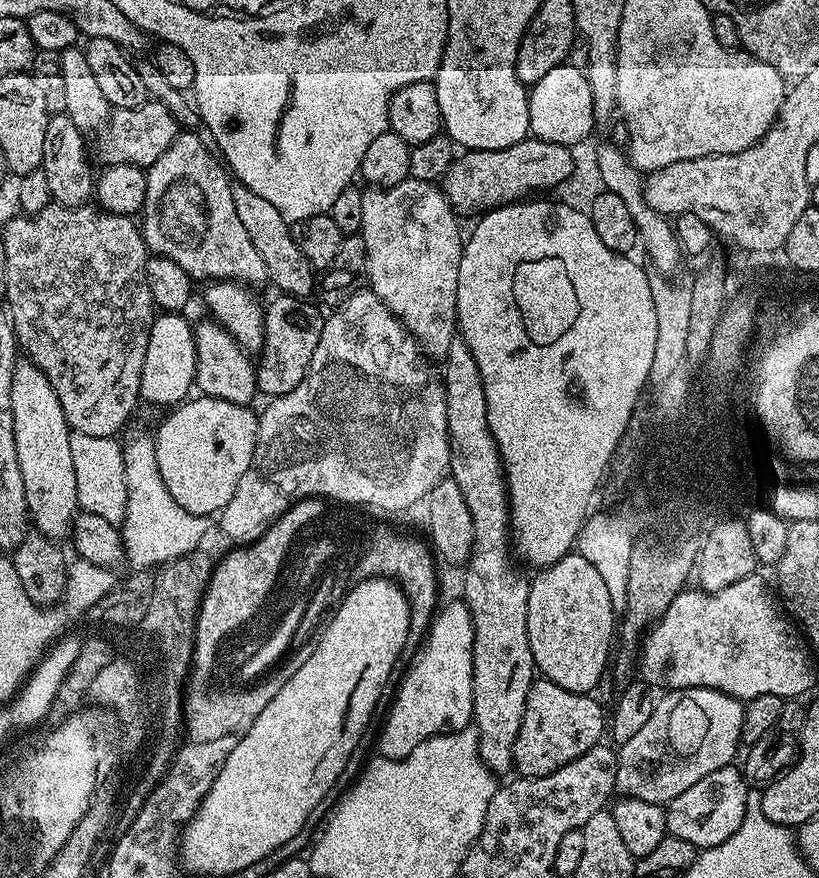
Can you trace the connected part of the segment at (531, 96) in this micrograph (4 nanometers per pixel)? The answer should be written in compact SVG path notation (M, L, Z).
M572 62L559 64L542 82L531 85L528 94L528 126L537 140L574 145L593 135L592 127L597 127L594 102L591 98L590 82L585 73L575 68Z

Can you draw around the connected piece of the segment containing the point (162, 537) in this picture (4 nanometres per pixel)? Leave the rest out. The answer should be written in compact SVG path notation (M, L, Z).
M135 424L127 429L128 437L122 440L125 482L128 487L128 501L122 523L124 556L133 564L133 569L152 570L167 564L169 560L177 560L180 556L197 551L203 545L200 543L208 532L210 520L209 517L186 510L172 497L156 461L153 433Z

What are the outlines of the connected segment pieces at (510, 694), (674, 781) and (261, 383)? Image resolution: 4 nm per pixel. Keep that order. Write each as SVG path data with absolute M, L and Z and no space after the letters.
M462 338L452 340L450 350L445 357L444 396L448 399L448 437L452 451L450 478L458 482L462 494L466 497L466 506L474 518L474 542L472 556L466 565L467 589L466 600L472 621L474 622L474 678L472 679L472 715L474 727L480 734L480 757L493 774L512 772L512 747L518 738L522 726L522 714L526 710L526 694L532 688L534 665L530 638L528 637L528 593L511 576L508 565L510 552L510 505L508 503L508 485L504 478L504 464L500 461L500 451L492 437L488 425L486 394L482 386L482 374L470 346Z
M677 688L663 693L654 706L646 726L634 734L625 744L619 745L617 758L617 780L615 791L621 797L642 798L642 802L664 804L678 798L682 790L690 790L698 778L706 778L719 768L729 767L736 756L736 747L741 747L740 731L744 704L734 696L719 692L717 688Z
M287 294L277 297L272 305L264 308L264 346L258 353L258 363L255 365L256 387L268 398L290 394L290 390L302 382L308 373L310 358L314 358L314 350L318 350L325 322L325 317L320 316L321 309L315 303L308 304L312 302Z

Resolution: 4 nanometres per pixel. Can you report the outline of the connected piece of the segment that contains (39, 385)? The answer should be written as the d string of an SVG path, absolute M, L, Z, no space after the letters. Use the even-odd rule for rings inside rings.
M24 358L13 370L10 386L10 405L13 411L14 444L17 446L17 462L21 468L22 482L25 483L25 500L28 503L28 514L35 531L49 541L60 542L72 531L72 522L78 511L76 482L73 455L70 454L68 423L62 414L58 394L46 378L46 374L31 359Z

